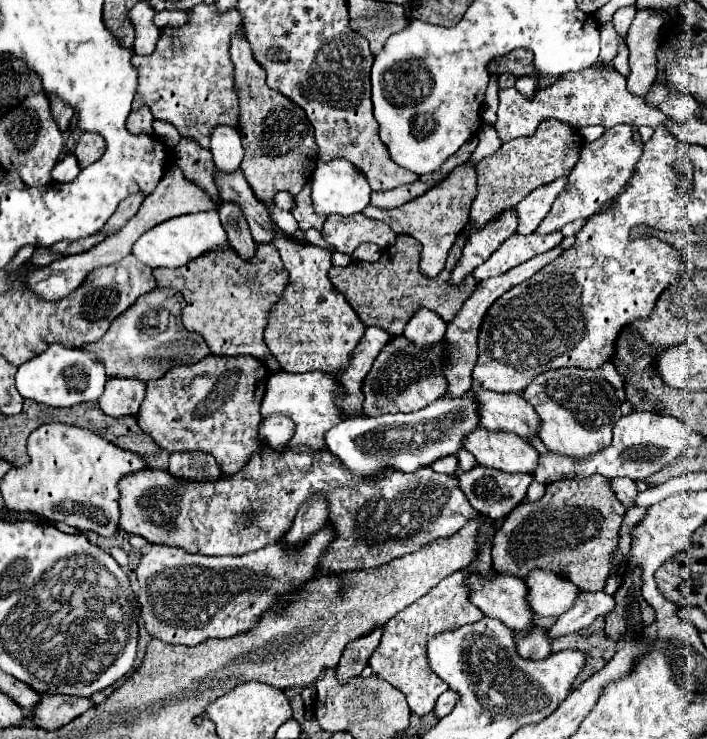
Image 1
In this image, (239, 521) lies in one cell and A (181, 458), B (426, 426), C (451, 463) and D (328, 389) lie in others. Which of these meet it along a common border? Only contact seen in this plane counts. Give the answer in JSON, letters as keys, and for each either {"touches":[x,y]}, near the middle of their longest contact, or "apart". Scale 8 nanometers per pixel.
{"A":{"touches":[191,480]},"B":{"touches":[373,474]},"C":{"touches":[441,472]},"D":{"touches":[306,445]}}

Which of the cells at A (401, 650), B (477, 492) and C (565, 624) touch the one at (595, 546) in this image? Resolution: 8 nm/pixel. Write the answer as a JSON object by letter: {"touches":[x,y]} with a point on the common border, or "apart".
{"A":{"touches":[490,549]},"B":{"touches":[511,511]},"C":{"touches":[591,591]}}

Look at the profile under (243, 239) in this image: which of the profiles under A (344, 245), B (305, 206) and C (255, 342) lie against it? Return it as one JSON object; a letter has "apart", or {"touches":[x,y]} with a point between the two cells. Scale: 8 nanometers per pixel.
{"A":"apart","B":"apart","C":{"touches":[239,254]}}

